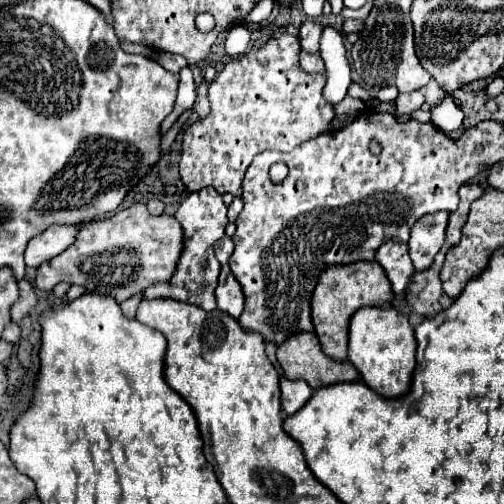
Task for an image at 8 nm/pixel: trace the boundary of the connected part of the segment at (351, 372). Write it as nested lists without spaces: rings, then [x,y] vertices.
[[[297,332],[291,338],[287,338],[279,348],[277,348],[277,360],[283,368],[283,374],[289,380],[305,380],[313,390],[329,386],[329,384],[337,384],[337,382],[355,382],[359,380],[359,372],[355,370],[355,366],[351,362],[337,362],[333,358],[329,358],[327,354],[323,354],[319,340],[313,332]]]

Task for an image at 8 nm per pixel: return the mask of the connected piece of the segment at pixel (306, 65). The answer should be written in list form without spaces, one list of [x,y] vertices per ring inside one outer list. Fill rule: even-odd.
[[[301,52],[301,68],[303,68],[305,72],[311,72],[311,74],[325,74],[323,58],[321,58],[319,54]]]

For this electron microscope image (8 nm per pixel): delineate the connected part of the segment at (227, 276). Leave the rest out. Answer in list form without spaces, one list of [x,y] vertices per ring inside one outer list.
[[[229,264],[221,266],[219,286],[215,290],[215,296],[217,296],[217,306],[221,310],[231,314],[233,318],[241,316],[241,312],[243,312],[243,292],[241,292],[239,282],[233,278]]]

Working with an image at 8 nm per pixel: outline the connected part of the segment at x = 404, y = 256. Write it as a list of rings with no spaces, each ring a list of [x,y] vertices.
[[[387,240],[383,242],[383,246],[379,246],[375,260],[385,268],[393,292],[397,296],[403,294],[403,290],[407,288],[407,282],[411,282],[411,274],[415,272],[415,268],[411,266],[407,244]]]

